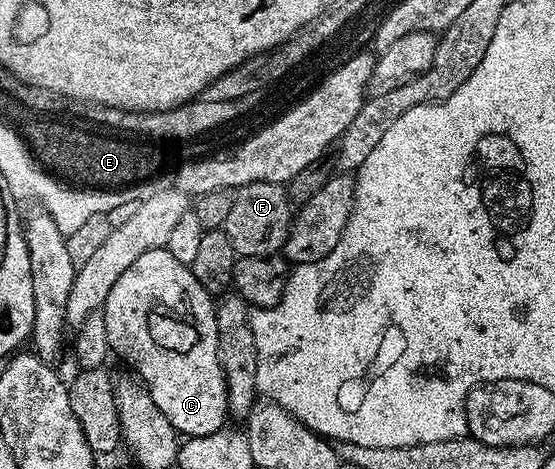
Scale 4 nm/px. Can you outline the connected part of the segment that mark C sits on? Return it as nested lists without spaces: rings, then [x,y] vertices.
[[[166,247],[149,249],[143,255],[137,255],[137,259],[133,259],[133,263],[129,263],[129,267],[125,267],[125,271],[121,271],[121,277],[117,279],[117,283],[113,283],[113,291],[109,291],[109,295],[101,308],[105,315],[105,331],[109,334],[111,353],[114,356],[119,356],[123,361],[128,361],[139,372],[137,374],[138,380],[149,391],[153,403],[157,403],[157,407],[163,412],[165,419],[169,419],[169,423],[175,429],[176,434],[182,435],[184,438],[218,433],[224,428],[223,420],[228,420],[229,417],[227,412],[227,385],[223,379],[223,368],[219,363],[219,332],[215,318],[216,308],[217,305],[212,294],[207,293],[205,287],[201,287],[201,283],[197,283],[190,265],[183,265],[177,259],[173,259],[173,255]]]

